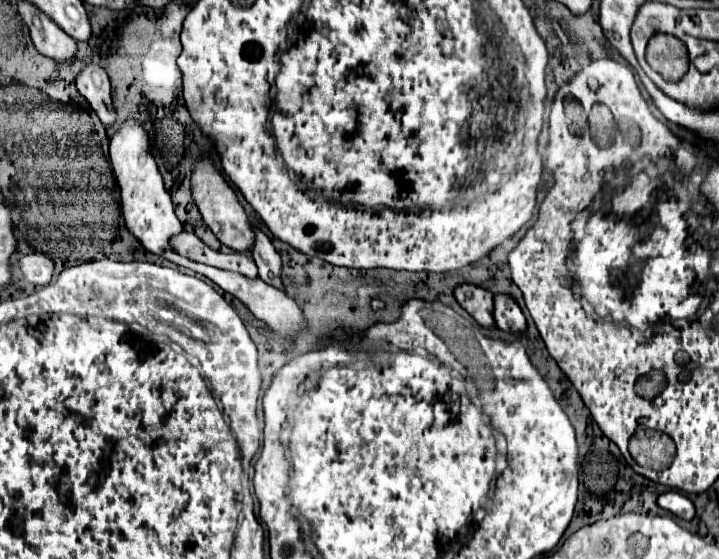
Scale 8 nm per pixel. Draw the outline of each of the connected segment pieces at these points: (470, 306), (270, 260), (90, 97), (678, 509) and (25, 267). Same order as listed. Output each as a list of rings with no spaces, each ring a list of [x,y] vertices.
[[[461,284],[455,290],[457,302],[475,318],[475,322],[483,328],[495,328],[493,320],[493,294],[479,286]]]
[[[255,228],[255,236],[257,240],[251,250],[251,256],[259,268],[259,278],[271,286],[277,286],[279,290],[285,290],[281,282],[281,256],[277,254],[271,240],[261,230]]]
[[[97,64],[85,66],[83,72],[77,76],[77,90],[87,100],[89,108],[99,116],[103,128],[109,130],[117,120],[117,112],[113,108],[109,78],[105,70]]]
[[[669,490],[669,492],[661,494],[659,500],[657,500],[657,504],[659,504],[663,510],[671,512],[673,516],[677,516],[677,518],[681,518],[681,520],[693,520],[693,516],[695,516],[695,506],[693,506],[693,502],[691,502],[685,494],[681,494],[681,492],[677,492],[677,490]]]
[[[33,252],[27,254],[19,260],[19,268],[23,270],[23,276],[33,282],[33,284],[49,284],[53,278],[53,270],[55,270],[55,262],[41,254],[41,252]]]

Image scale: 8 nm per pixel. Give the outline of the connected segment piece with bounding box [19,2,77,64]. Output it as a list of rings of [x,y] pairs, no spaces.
[[[19,2],[19,16],[29,26],[31,40],[39,54],[61,64],[71,64],[75,60],[77,42],[65,36],[65,32],[47,16],[39,14],[37,8],[27,6],[27,2]]]

